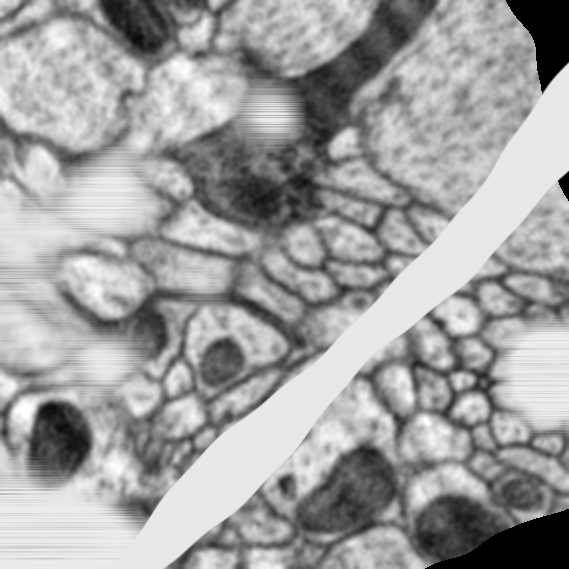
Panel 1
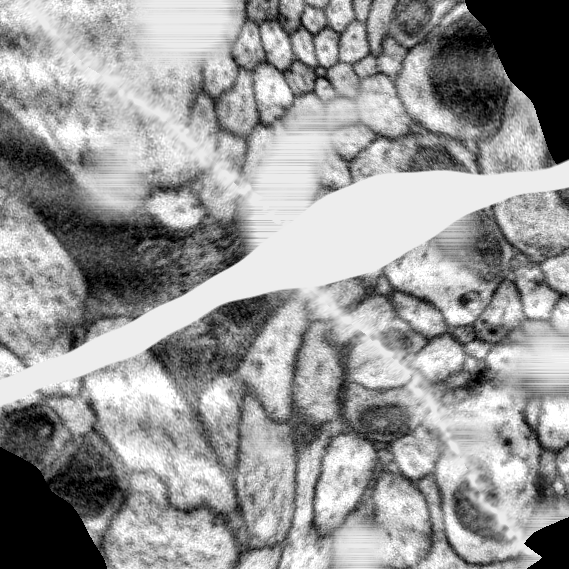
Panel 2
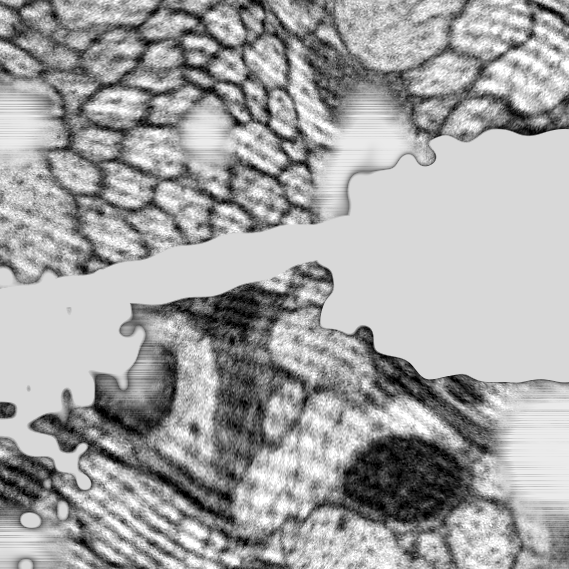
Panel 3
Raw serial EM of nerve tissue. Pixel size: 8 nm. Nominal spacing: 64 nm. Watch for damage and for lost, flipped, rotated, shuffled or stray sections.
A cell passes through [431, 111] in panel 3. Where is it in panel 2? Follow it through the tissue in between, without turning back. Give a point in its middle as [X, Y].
[504, 315]

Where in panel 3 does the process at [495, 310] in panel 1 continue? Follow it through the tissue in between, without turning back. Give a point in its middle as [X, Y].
[96, 142]

